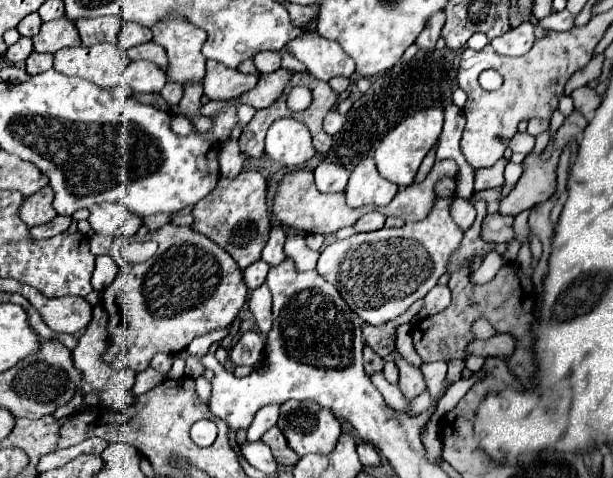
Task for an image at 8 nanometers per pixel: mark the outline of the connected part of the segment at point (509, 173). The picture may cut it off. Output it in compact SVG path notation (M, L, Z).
M512 161L506 165L504 170L504 187L502 187L502 197L514 187L514 183L518 181L518 175L520 175L520 165L514 165Z

